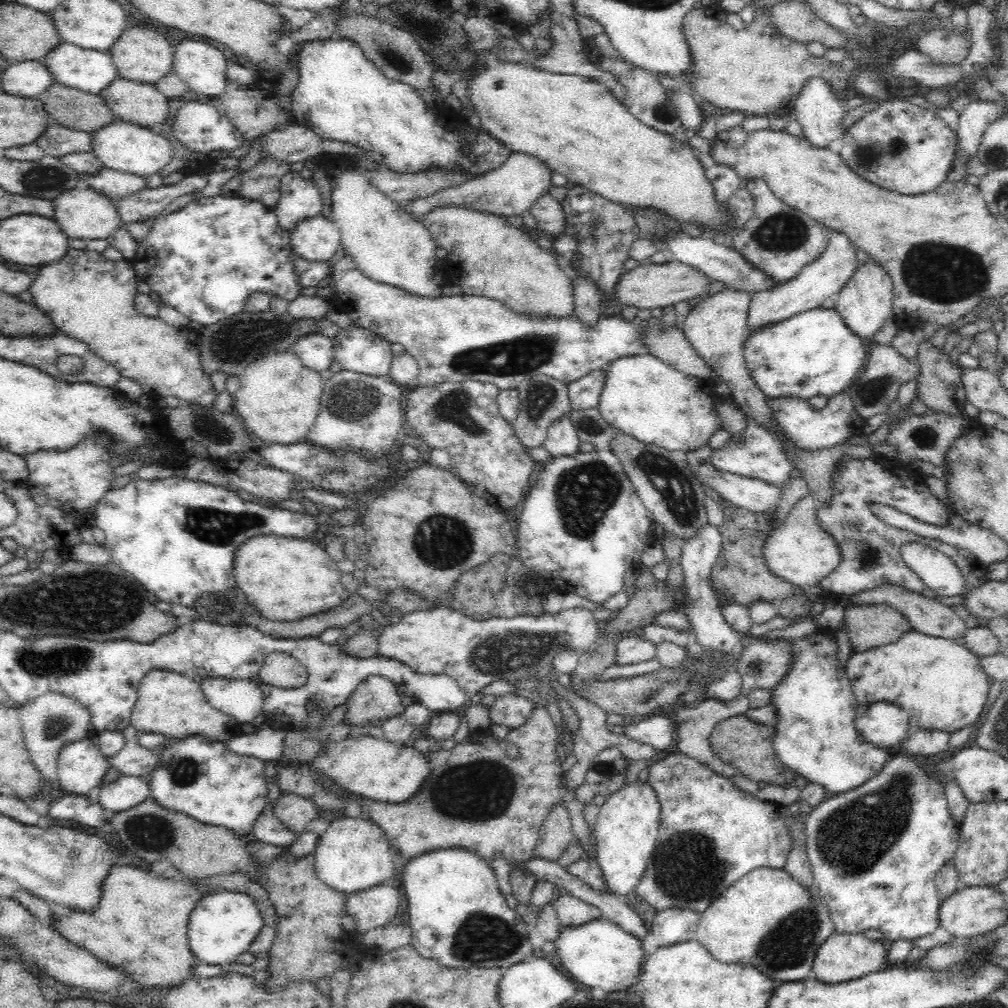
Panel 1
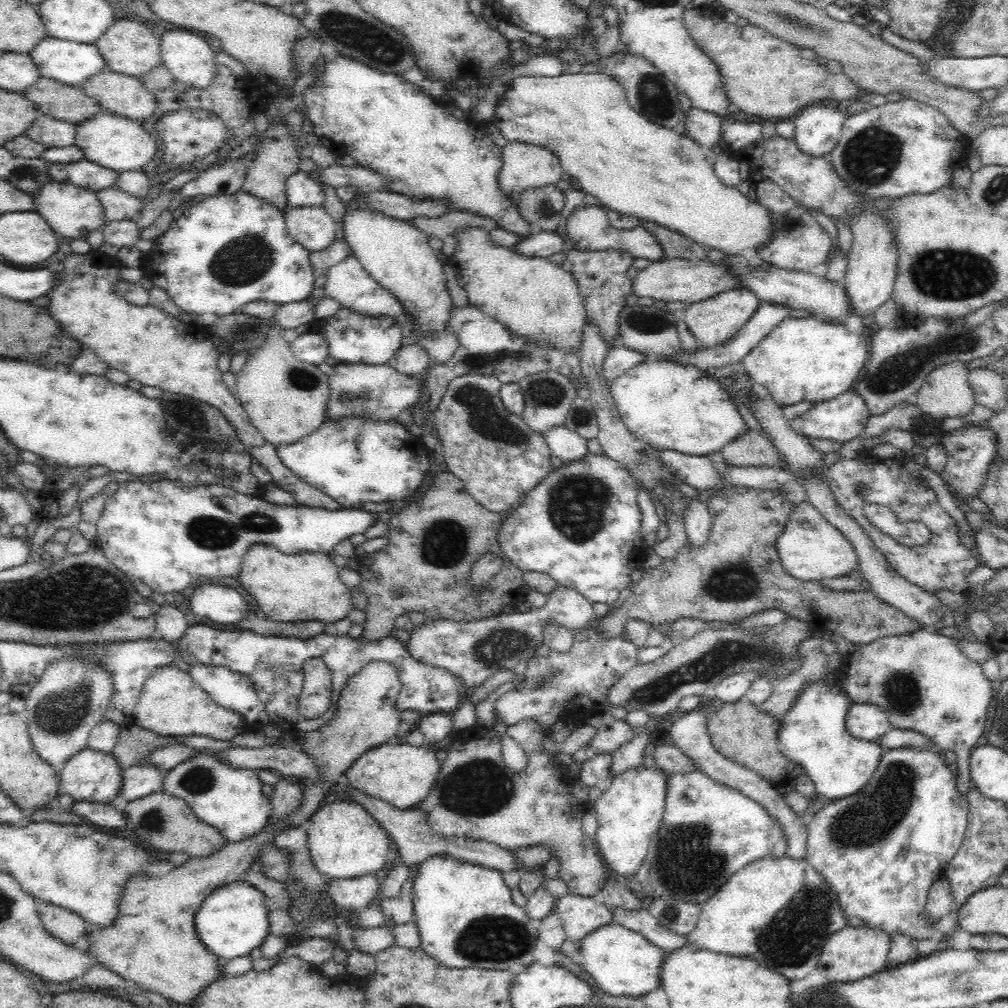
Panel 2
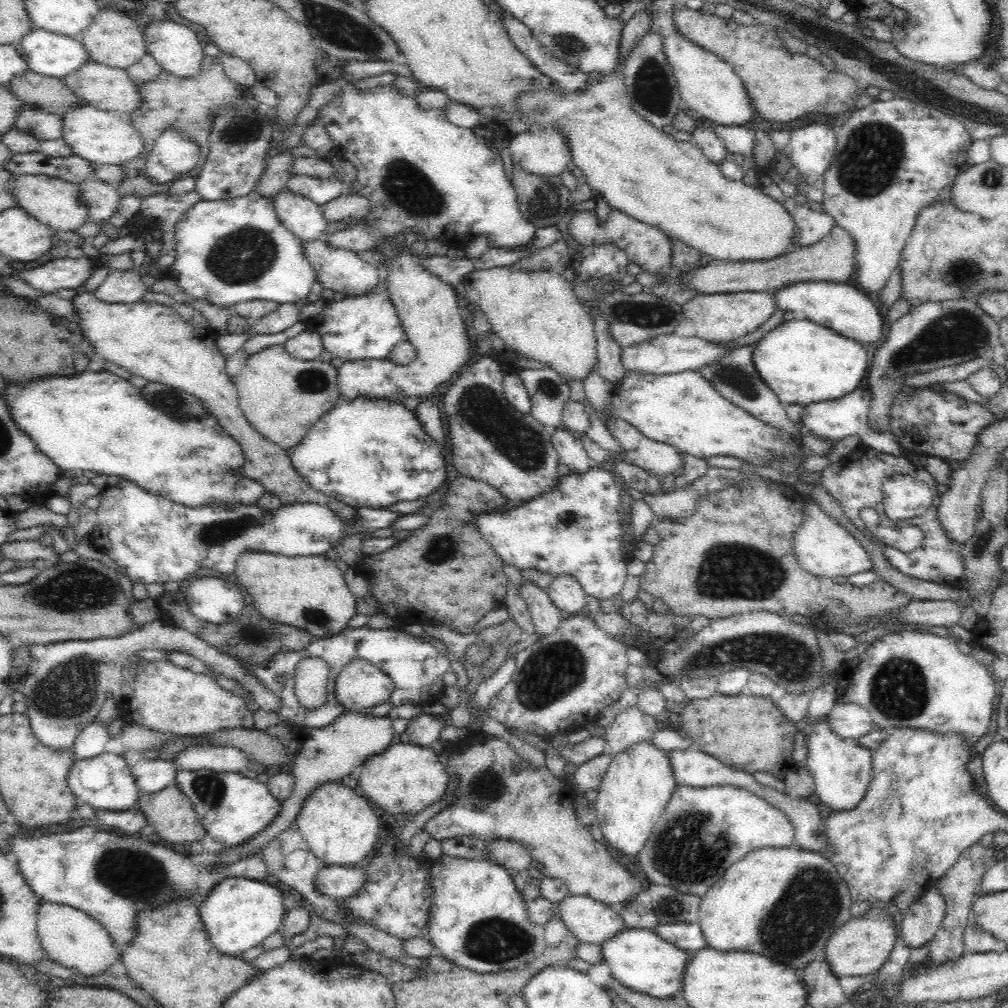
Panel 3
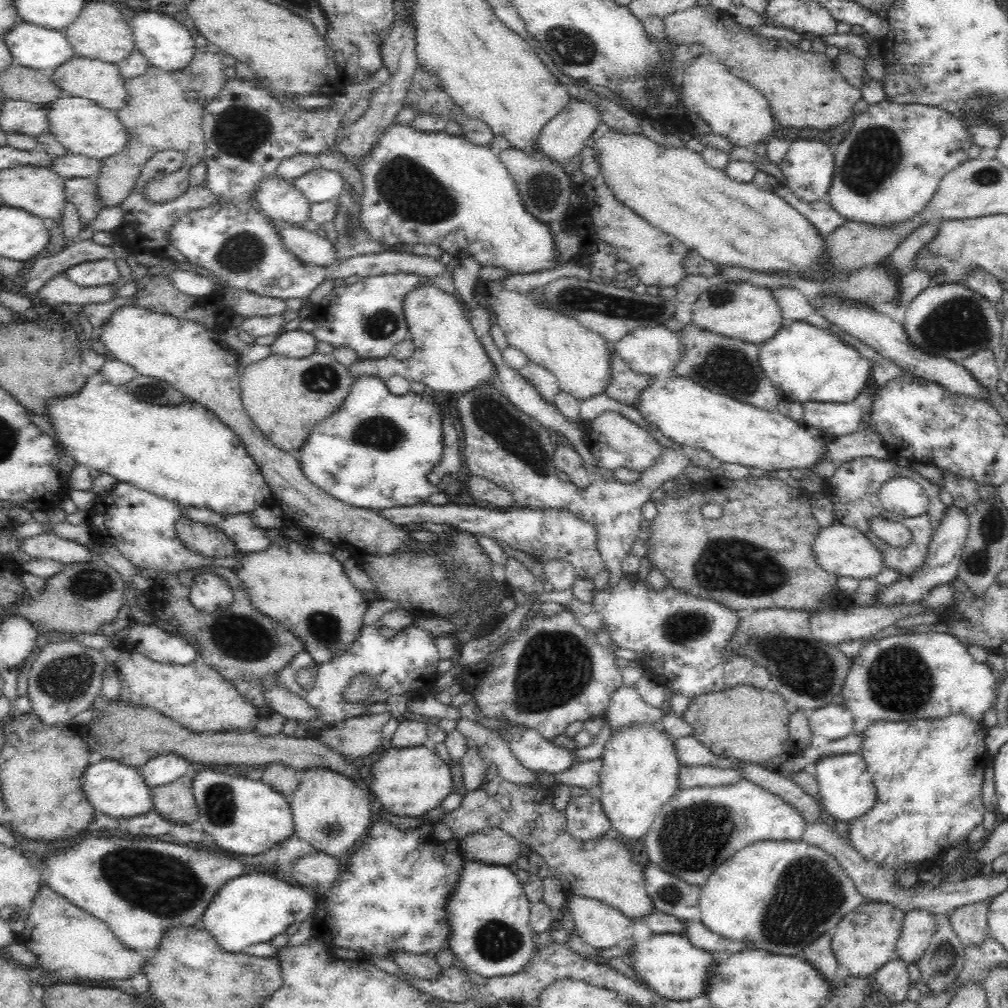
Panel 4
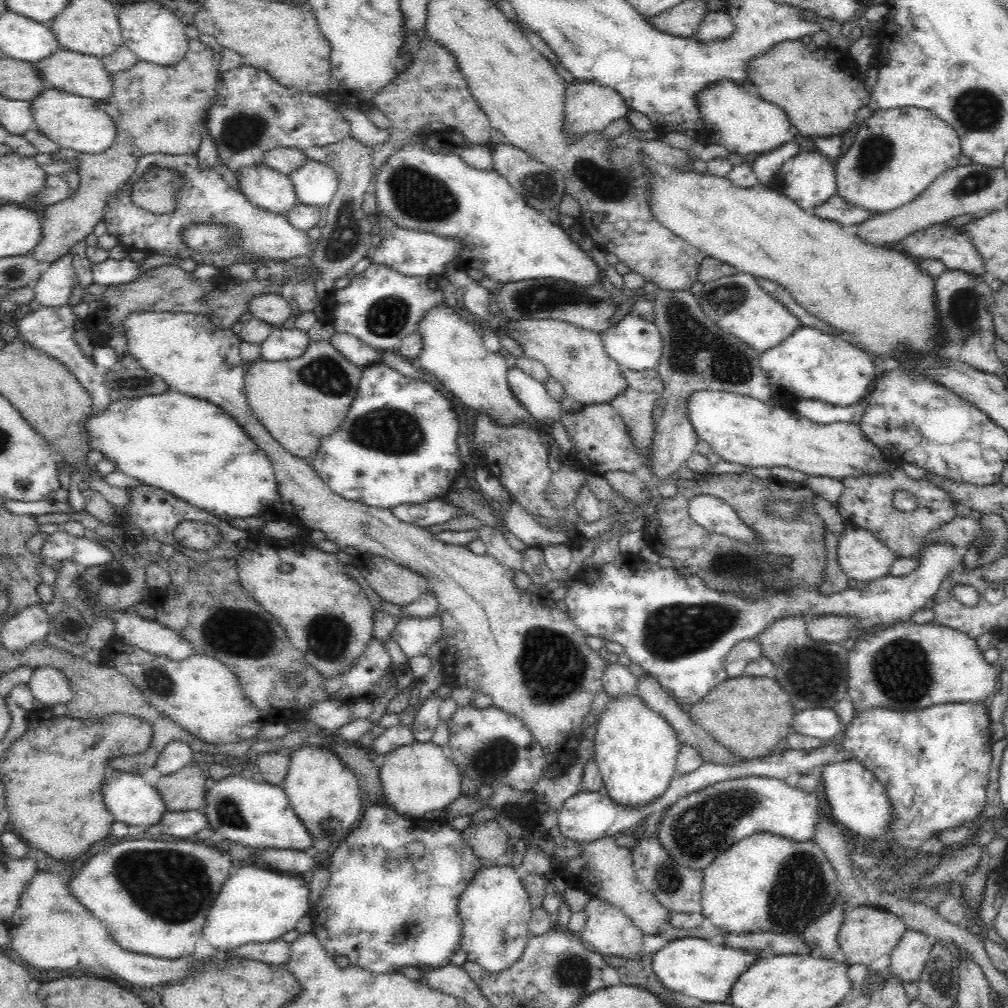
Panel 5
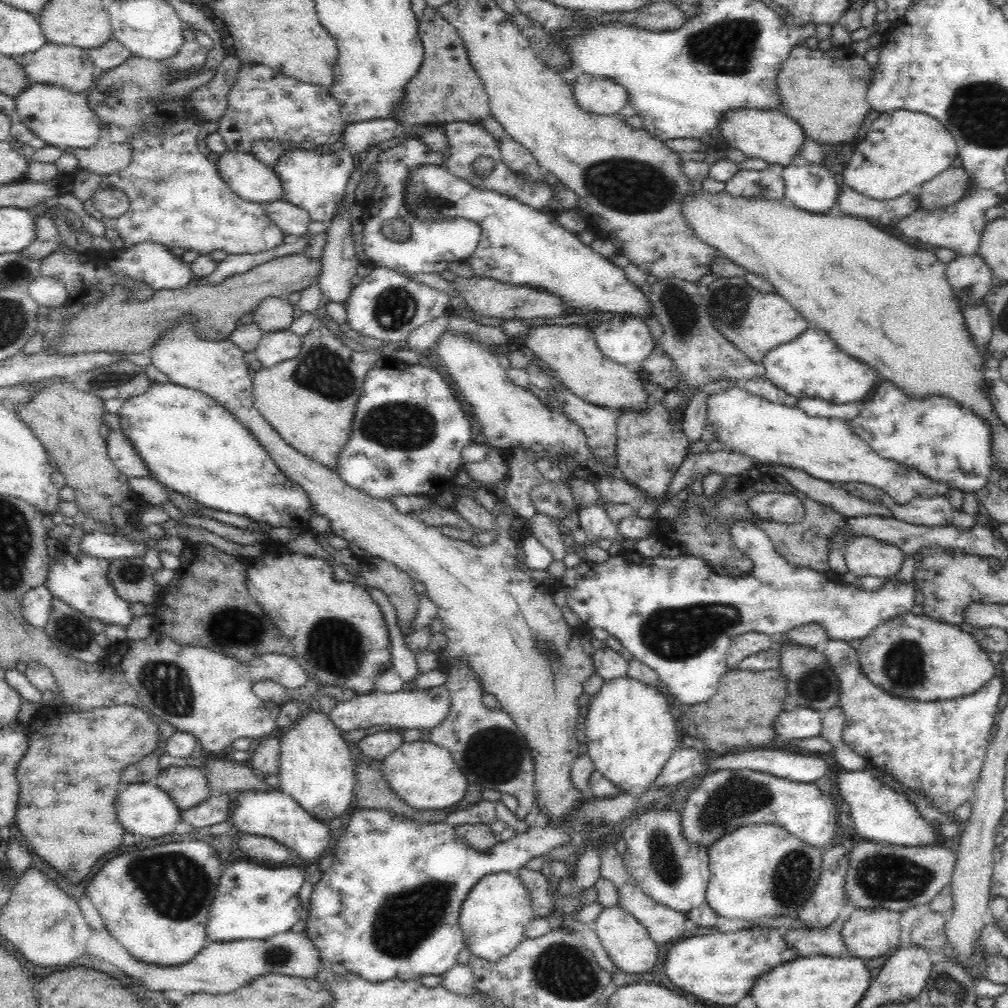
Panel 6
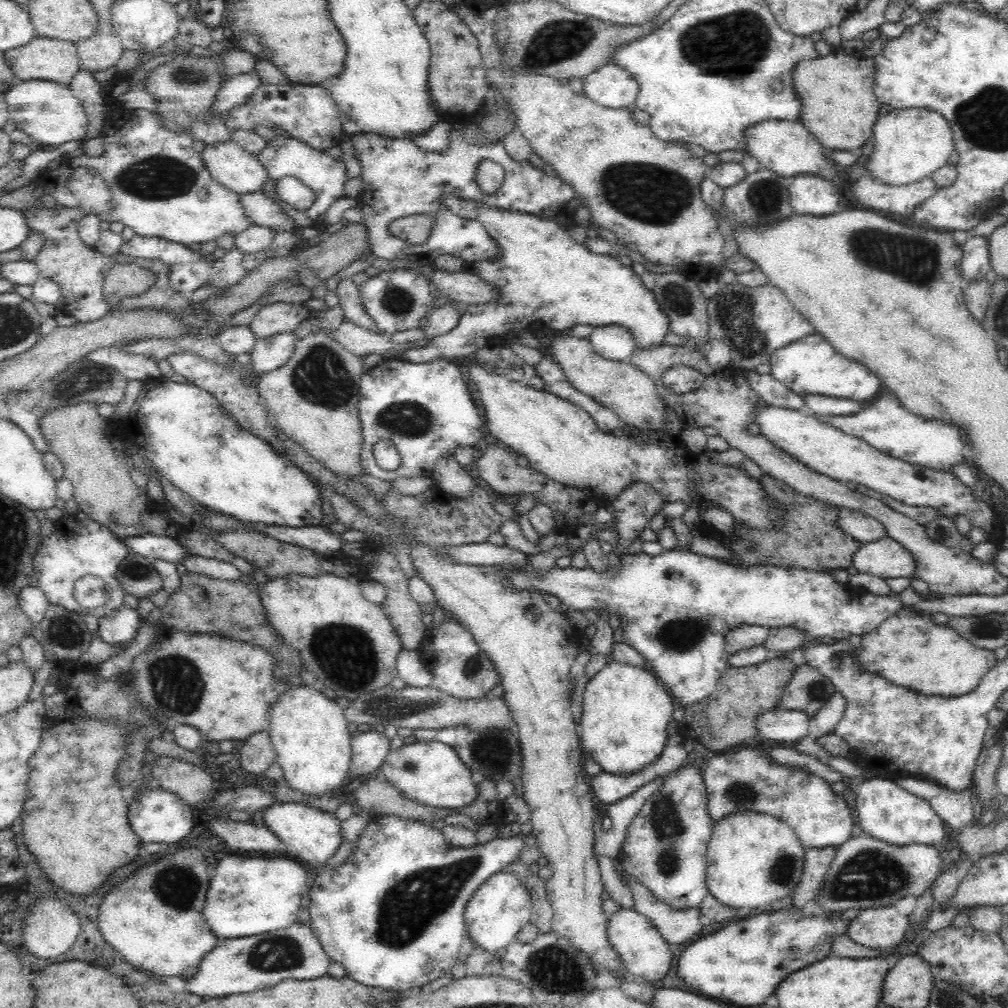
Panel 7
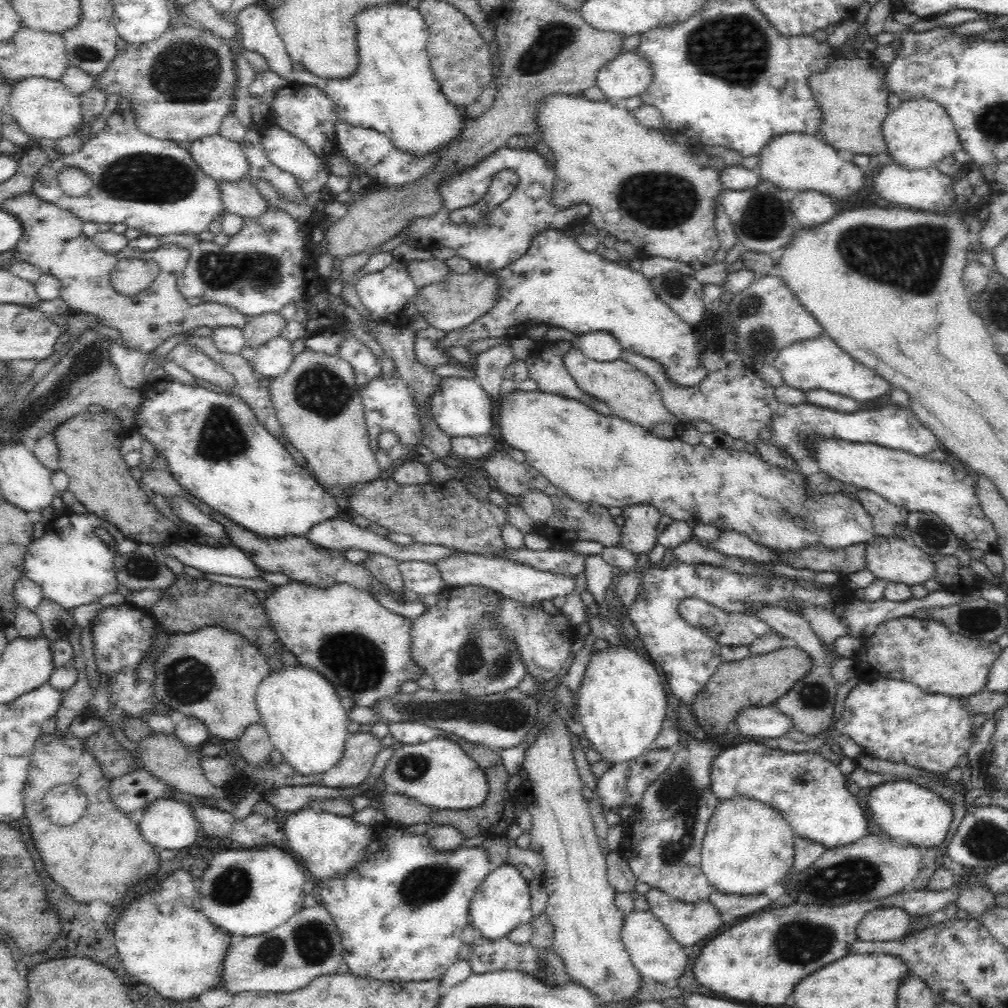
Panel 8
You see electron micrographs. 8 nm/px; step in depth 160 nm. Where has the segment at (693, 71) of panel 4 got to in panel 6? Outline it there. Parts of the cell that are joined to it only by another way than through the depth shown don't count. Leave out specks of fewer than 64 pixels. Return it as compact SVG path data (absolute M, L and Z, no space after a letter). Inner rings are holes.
M736 108L724 112L720 118L720 135L728 148L738 149L747 158L761 158L769 164L786 166L795 161L796 152L804 143L805 132L802 127L780 110L763 108Z

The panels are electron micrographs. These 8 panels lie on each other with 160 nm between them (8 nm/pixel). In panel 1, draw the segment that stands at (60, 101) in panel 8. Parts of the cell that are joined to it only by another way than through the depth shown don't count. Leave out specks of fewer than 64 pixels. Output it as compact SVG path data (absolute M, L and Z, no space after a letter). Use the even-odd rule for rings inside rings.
M116 120L92 133L92 150L104 167L144 177L156 174L172 160L174 144L151 128Z

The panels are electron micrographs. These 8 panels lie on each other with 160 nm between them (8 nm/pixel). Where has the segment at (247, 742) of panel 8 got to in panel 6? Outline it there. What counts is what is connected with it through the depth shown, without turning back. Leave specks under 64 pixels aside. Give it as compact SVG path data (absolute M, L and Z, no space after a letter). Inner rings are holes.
M278 733L259 739L251 749L251 757L247 764L266 775L279 773L280 741Z

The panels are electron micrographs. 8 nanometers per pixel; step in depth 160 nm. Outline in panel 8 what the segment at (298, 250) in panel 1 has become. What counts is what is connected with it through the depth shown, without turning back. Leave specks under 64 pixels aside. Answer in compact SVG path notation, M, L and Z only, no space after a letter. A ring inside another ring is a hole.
M219 134L206 136L202 140L194 140L189 153L202 172L219 183L246 180L248 159L238 142Z

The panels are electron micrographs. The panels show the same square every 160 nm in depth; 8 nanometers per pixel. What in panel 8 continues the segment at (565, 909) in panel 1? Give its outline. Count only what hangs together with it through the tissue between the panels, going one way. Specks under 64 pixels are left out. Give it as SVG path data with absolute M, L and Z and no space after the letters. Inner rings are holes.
M632 910L630 914L624 915L620 939L630 956L631 964L643 979L668 982L682 976L688 962L688 950L683 950L683 946L672 939L668 929L650 911Z

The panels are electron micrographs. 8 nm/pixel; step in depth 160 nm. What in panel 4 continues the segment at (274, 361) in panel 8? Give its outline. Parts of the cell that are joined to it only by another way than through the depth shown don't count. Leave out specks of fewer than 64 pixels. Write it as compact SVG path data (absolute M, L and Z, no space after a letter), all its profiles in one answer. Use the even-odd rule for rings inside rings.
M301 329L290 330L277 336L271 345L272 354L285 355L291 358L305 358L316 353L318 340L313 333Z

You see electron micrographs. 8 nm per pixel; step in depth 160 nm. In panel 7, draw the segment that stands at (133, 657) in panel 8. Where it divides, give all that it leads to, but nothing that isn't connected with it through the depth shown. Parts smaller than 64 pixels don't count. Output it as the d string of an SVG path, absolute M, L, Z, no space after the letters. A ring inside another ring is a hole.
M122 605L112 613L112 616L100 618L100 628L97 633L104 642L120 646L120 644L128 644L136 636L141 622L136 610Z

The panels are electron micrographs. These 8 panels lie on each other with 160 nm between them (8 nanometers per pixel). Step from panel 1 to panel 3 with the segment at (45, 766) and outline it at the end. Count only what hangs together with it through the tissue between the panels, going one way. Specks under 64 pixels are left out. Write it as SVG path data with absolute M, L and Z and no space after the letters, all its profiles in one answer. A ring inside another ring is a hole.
M158 619L114 638L31 644L30 649L35 656L34 668L25 675L19 691L25 696L25 715L36 739L58 753L72 750L78 733L96 718L106 700L118 702L122 699L122 669L136 652L147 648L190 654L204 662L207 668L223 674L226 678L233 678L246 690L251 690L254 702L264 710L272 712L280 708L280 699L276 698L270 689L262 686L262 683L258 683L254 674L246 673L246 669L236 663L228 653L221 653L215 646L204 642L195 634L168 624L164 619Z

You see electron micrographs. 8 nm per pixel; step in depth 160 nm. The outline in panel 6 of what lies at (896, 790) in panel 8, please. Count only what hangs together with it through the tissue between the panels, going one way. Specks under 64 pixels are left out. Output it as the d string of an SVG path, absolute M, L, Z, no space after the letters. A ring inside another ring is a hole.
M842 768L835 776L838 796L840 795L843 802L850 807L850 817L854 819L856 832L862 838L908 847L925 847L932 845L936 840L938 832L933 830L933 823L924 820L912 802L891 787L879 782L870 771Z

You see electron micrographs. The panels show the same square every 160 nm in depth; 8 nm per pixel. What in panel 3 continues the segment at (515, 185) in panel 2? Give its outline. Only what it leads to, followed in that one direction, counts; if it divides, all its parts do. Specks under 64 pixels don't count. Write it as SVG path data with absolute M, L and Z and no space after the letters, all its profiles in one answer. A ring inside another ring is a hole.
M542 129L519 132L510 136L506 146L514 167L538 176L558 176L572 160L570 148L562 131Z

